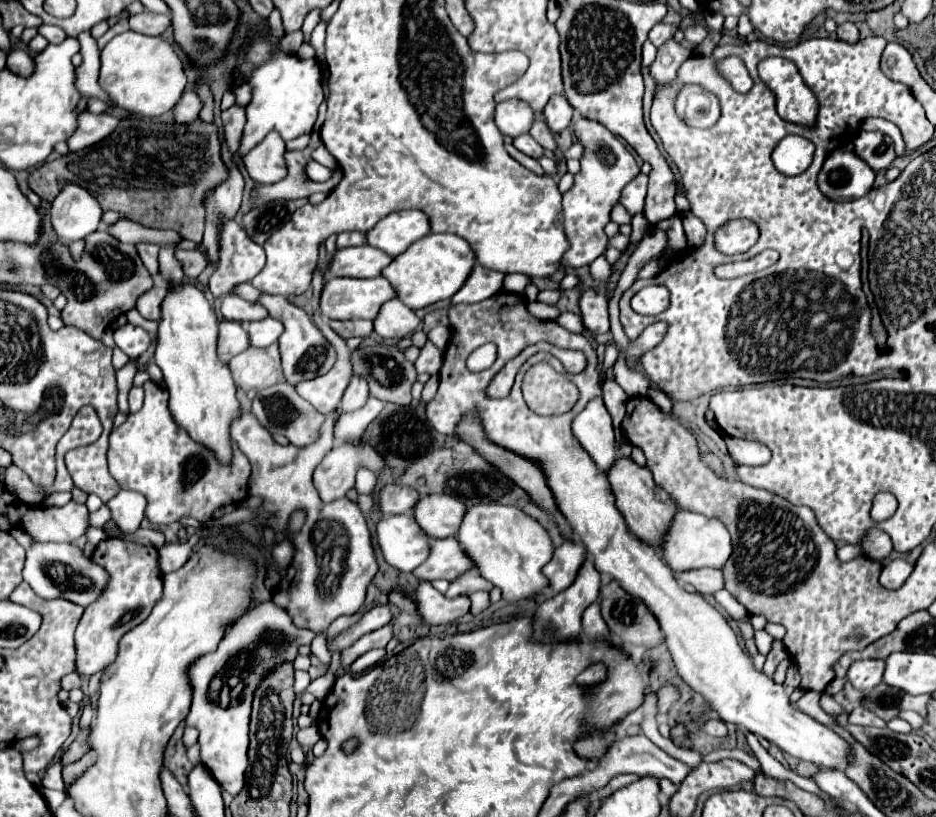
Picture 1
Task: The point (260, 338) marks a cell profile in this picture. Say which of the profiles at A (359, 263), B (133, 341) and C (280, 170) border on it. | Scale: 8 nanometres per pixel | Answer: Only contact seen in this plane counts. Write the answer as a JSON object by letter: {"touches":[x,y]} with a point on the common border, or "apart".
{"A":"apart","B":"apart","C":"apart"}

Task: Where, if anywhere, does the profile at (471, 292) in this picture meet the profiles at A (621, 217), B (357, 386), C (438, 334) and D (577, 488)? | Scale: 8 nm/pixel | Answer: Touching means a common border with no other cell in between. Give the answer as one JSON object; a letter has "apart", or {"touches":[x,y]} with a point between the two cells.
{"A":"apart","B":"apart","C":"apart","D":{"touches":[477,302]}}

